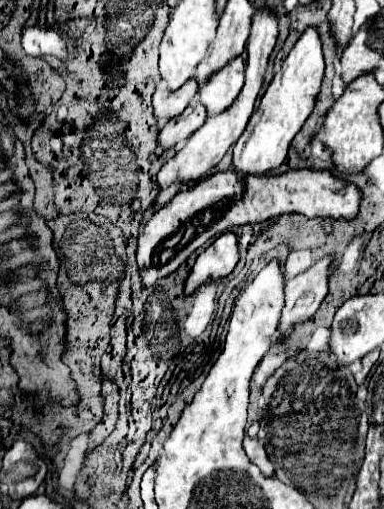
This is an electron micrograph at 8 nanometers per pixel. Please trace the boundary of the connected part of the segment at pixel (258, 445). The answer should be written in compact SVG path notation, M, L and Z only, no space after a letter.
M245 435L245 439L243 439L243 449L245 449L247 457L263 471L263 475L273 475L273 465L271 465L271 461L269 461L269 457L267 457L267 451L265 451L263 443L261 443L257 437Z

